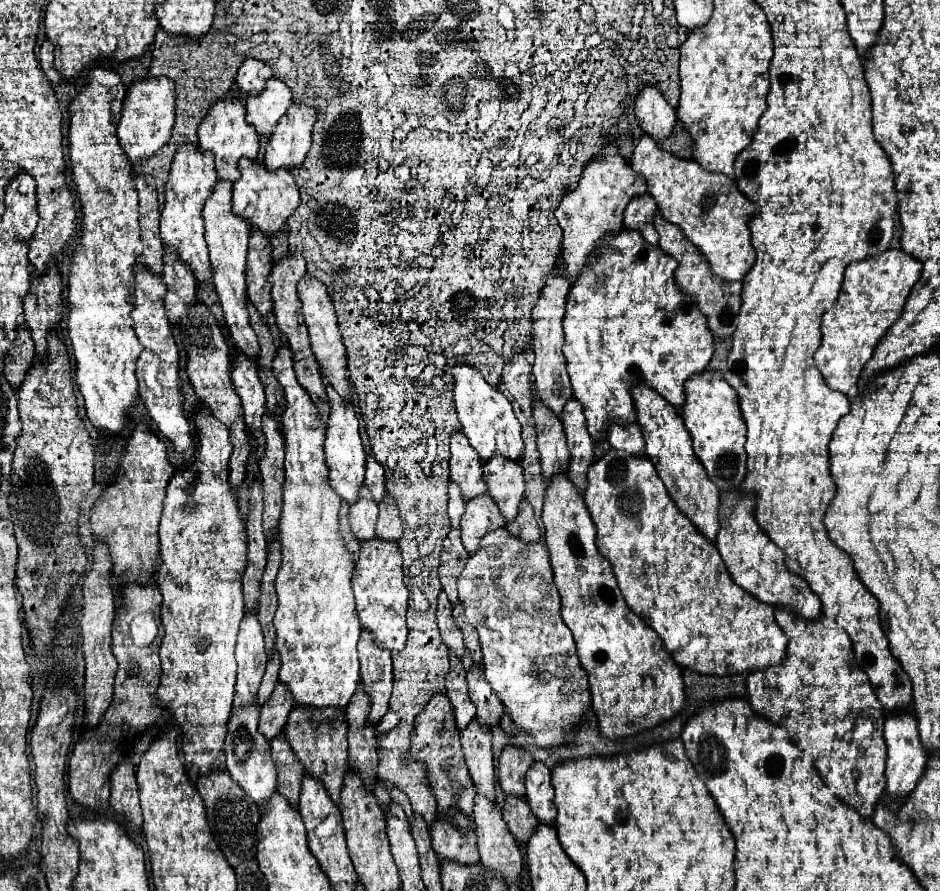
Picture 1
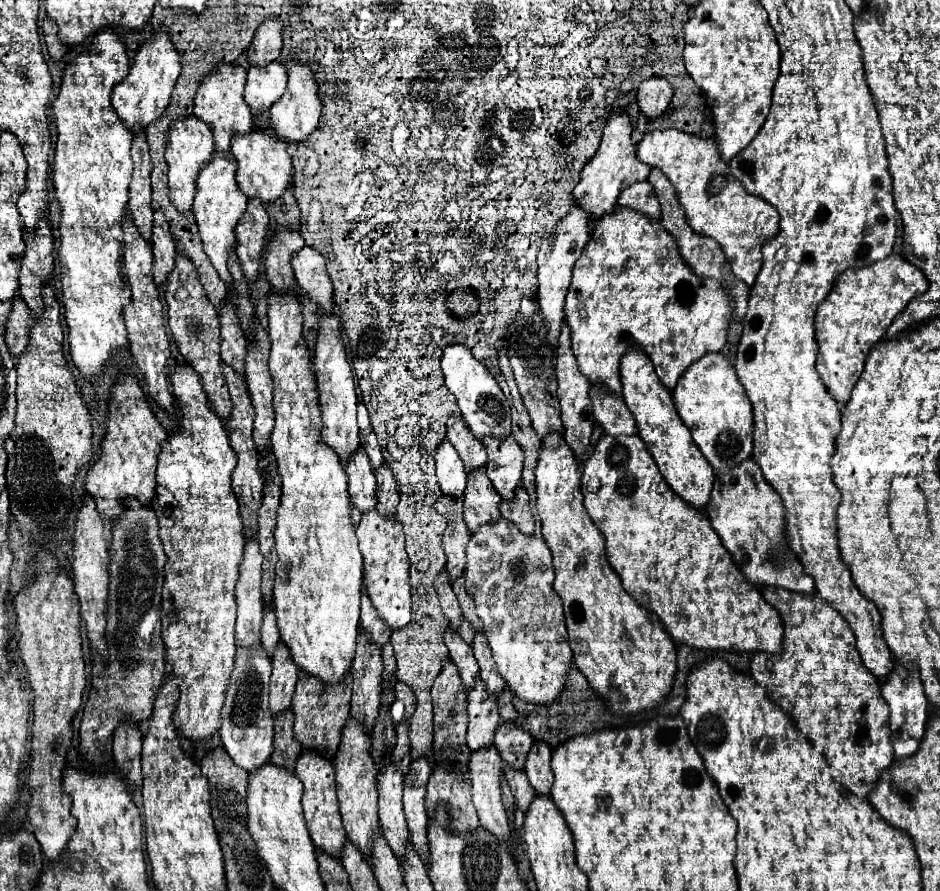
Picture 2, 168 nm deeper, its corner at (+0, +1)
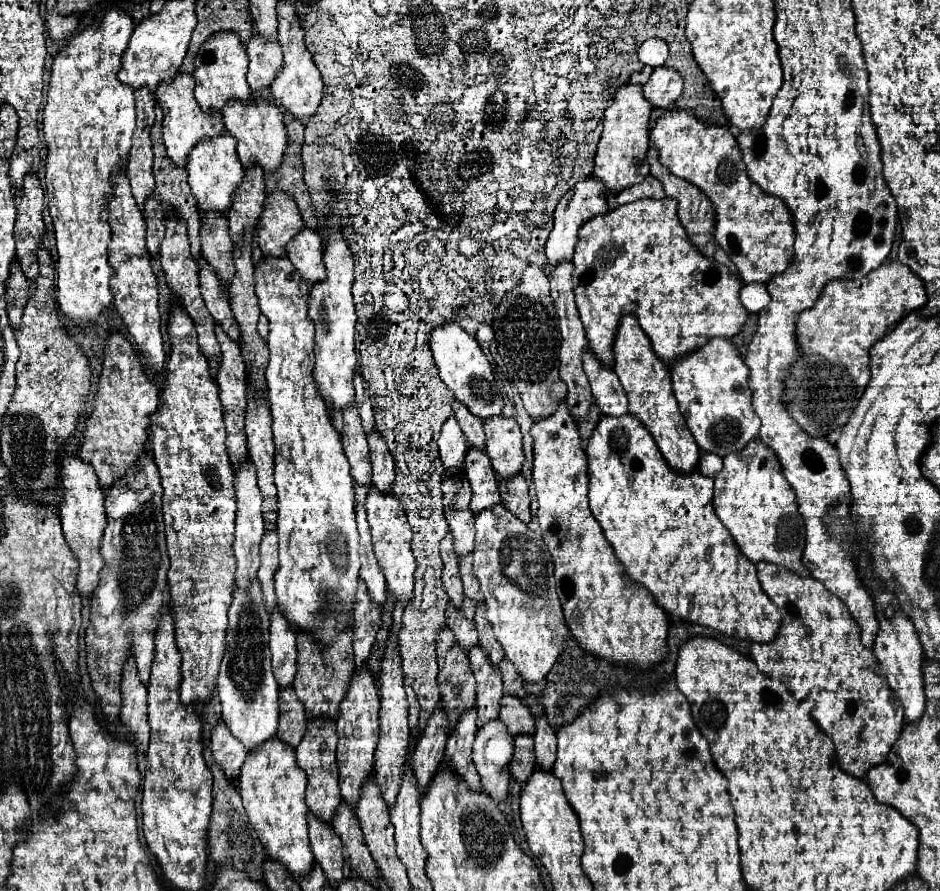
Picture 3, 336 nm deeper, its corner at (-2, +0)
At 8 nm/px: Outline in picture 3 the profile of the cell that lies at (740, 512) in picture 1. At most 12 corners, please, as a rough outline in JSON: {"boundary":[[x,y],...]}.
{"boundary":[[758,439],[714,477],[714,509],[754,565],[810,577],[794,491]]}

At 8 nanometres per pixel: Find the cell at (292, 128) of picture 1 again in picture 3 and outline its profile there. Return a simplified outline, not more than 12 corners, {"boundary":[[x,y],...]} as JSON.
{"boundary":[[278,1],[284,67],[272,95],[306,123],[324,83],[304,45],[294,5]]}

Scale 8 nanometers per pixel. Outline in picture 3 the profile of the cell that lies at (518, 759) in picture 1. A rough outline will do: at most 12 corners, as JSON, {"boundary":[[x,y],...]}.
{"boundary":[[512,695],[502,697],[500,721],[512,737],[534,735],[534,717]]}

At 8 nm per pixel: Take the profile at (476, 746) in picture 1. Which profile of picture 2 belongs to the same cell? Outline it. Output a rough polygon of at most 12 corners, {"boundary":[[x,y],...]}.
{"boundary":[[480,674],[468,692],[468,748],[492,744],[500,724],[498,698]]}

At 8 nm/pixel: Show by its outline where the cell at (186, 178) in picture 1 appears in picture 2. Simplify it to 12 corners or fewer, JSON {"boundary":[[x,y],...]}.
{"boundary":[[196,116],[168,128],[172,204],[190,214],[198,170],[214,152],[210,128]]}

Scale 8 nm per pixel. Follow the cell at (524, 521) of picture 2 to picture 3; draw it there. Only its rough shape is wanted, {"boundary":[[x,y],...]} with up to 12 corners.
{"boundary":[[522,475],[500,481],[502,505],[530,523],[528,483]]}

